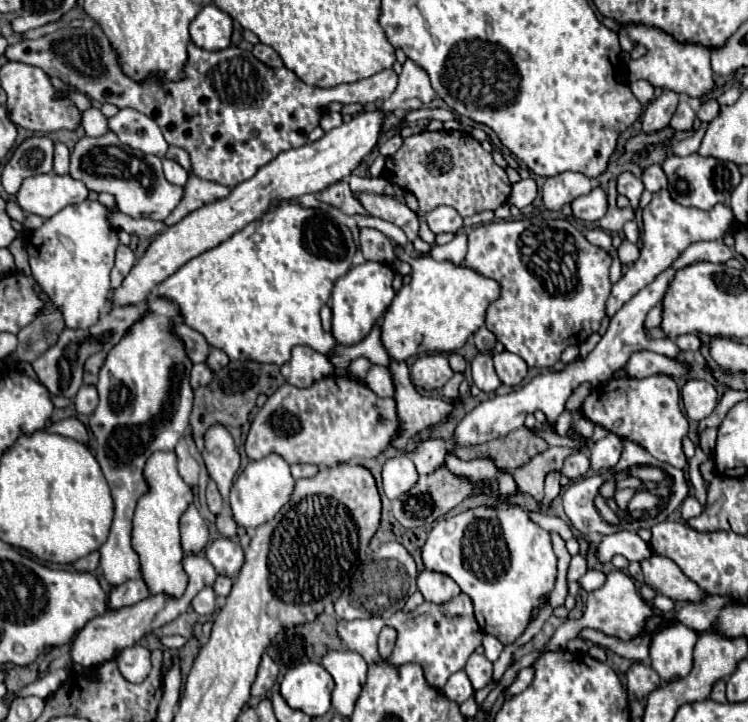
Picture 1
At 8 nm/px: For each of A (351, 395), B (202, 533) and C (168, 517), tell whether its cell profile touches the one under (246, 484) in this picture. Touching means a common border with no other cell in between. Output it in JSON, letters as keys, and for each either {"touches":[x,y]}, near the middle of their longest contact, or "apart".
{"A":{"touches":[273,453]},"B":"apart","C":"apart"}

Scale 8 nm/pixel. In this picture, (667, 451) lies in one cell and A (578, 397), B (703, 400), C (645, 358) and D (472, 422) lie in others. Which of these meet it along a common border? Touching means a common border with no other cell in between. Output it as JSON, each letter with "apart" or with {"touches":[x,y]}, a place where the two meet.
{"A":{"touches":[586,397]},"B":{"touches":[687,417]},"C":{"touches":[650,376]},"D":{"touches":[603,383]}}

